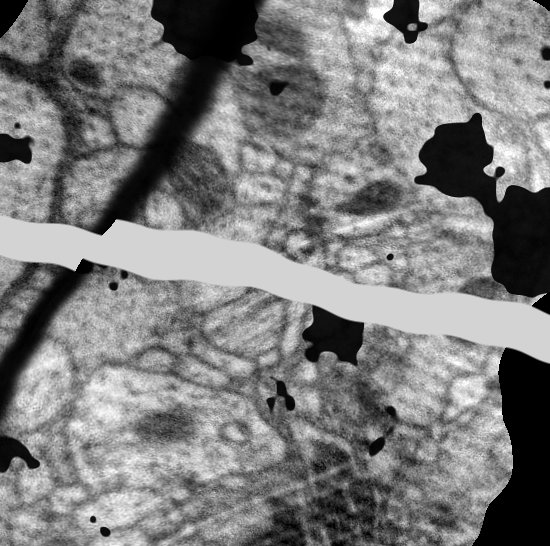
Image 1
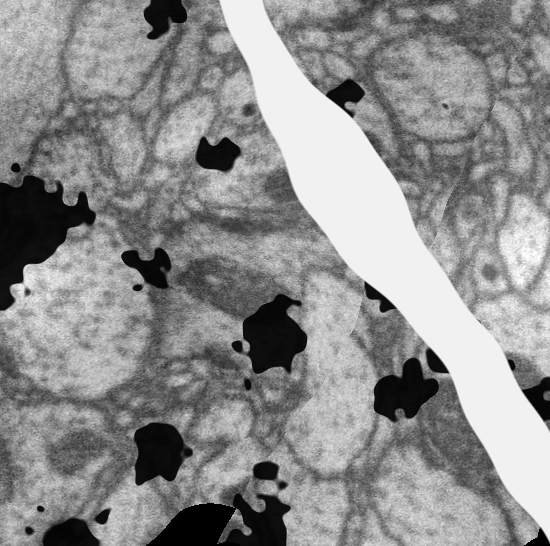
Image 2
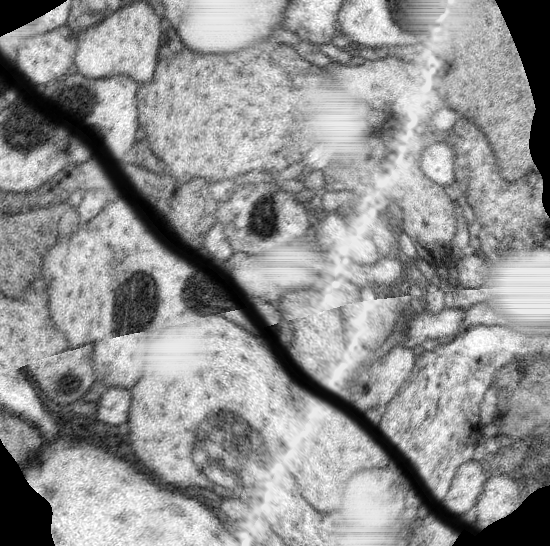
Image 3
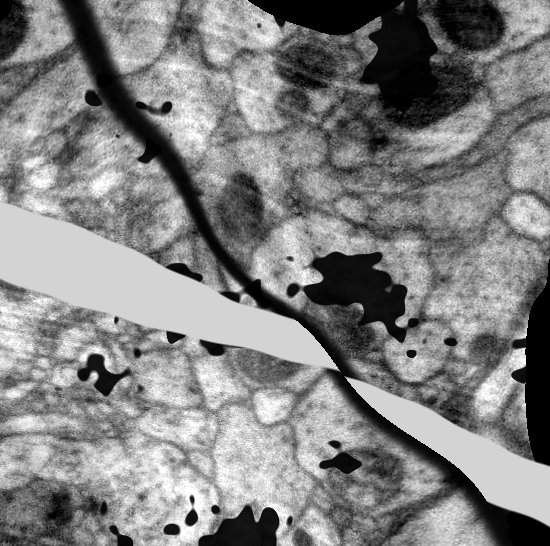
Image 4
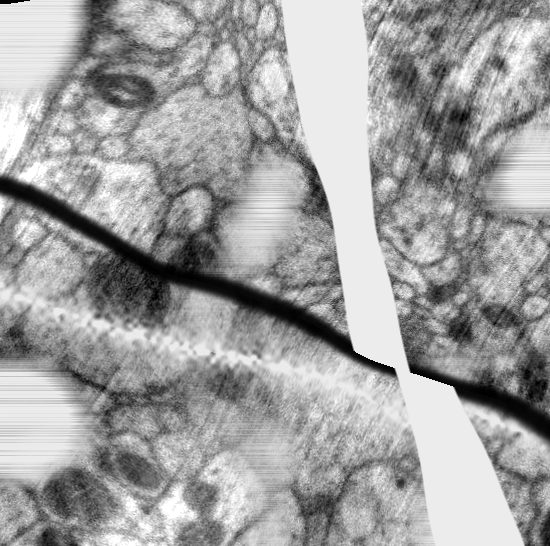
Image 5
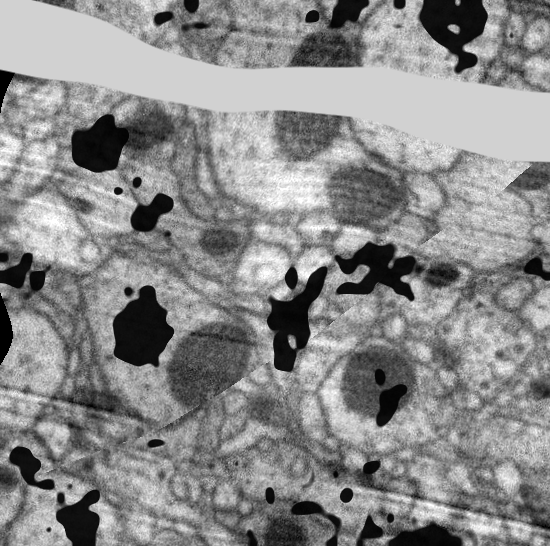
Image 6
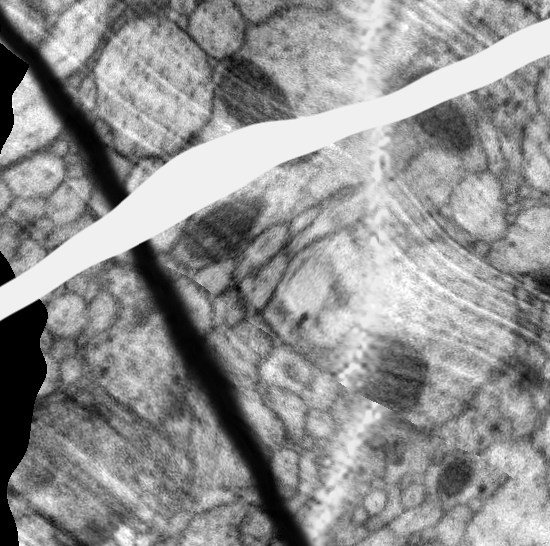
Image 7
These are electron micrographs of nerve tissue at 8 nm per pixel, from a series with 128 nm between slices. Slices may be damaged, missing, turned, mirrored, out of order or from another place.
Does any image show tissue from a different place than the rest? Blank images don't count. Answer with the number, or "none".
2

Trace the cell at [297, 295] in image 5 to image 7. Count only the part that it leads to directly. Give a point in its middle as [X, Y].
[260, 288]

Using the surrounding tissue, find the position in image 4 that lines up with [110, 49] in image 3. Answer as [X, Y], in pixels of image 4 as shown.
[248, 13]

